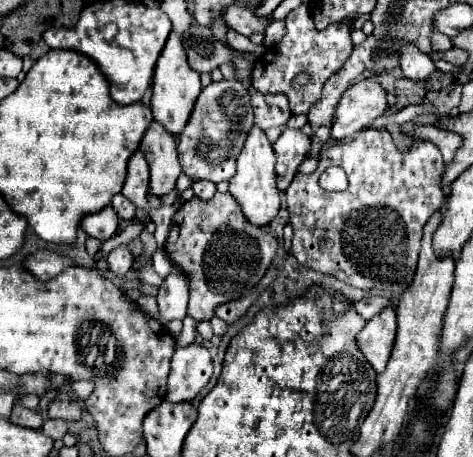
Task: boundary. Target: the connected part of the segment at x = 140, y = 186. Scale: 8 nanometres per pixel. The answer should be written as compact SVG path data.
M136 151L128 161L128 173L122 195L128 197L136 207L148 211L150 209L148 187L150 187L150 167L146 157L140 151Z

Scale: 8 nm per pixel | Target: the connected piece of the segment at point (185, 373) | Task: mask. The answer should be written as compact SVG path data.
M190 343L186 347L176 347L170 375L168 375L168 401L192 401L200 389L212 377L212 357L210 351L200 343Z

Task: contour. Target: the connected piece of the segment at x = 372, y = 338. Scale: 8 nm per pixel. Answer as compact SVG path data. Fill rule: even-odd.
M392 307L372 317L366 323L366 327L356 335L362 353L372 363L376 373L382 373L386 369L394 339L396 339L396 311Z

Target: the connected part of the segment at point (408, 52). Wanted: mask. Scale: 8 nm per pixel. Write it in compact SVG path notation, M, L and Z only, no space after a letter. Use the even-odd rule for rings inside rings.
M406 45L400 49L400 69L406 77L414 81L426 81L432 73L436 73L436 65L430 57L420 53L418 49L412 49L412 45Z

